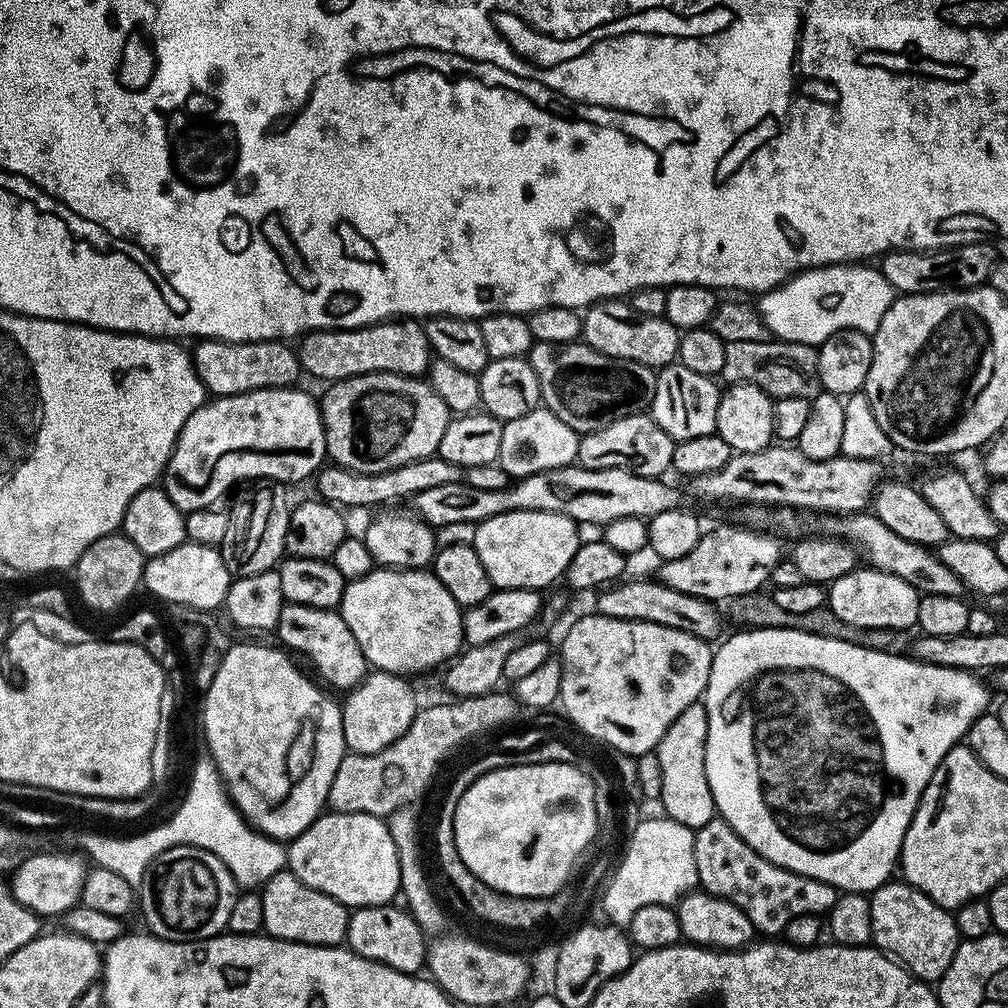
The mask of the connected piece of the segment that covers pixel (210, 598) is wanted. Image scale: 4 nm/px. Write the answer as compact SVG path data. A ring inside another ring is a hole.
M185 542L166 554L151 557L144 565L142 584L145 589L148 587L158 599L169 600L172 606L184 605L186 608L211 610L210 608L219 609L223 605L233 579L232 573L226 570L226 562L221 558L219 548Z

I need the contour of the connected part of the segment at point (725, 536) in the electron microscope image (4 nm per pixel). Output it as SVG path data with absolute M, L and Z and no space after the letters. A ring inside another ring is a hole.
M735 522L712 528L701 535L698 546L682 558L663 561L658 579L667 588L703 600L723 602L751 592L761 591L769 583L774 566L782 558L780 544L767 531L745 528Z

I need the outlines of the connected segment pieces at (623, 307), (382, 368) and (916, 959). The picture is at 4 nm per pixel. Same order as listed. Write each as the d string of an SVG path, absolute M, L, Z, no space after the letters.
M620 298L599 301L582 316L583 343L615 360L629 360L653 370L664 368L677 359L681 335L681 329L675 328L663 316L638 314L631 303Z
M393 318L379 324L369 324L367 328L323 328L317 332L305 332L298 340L300 367L316 380L335 382L351 376L361 376L371 372L393 372L399 376L423 377L430 363L428 339L424 324L416 318Z
M889 882L877 888L870 896L870 922L872 923L871 943L879 951L904 965L913 976L925 982L938 982L946 974L950 962L956 957L956 947L962 939L956 929L955 915L949 909L940 908L929 896L922 894L907 882Z

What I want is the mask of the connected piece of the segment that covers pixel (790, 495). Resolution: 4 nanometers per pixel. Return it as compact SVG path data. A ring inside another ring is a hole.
M769 446L757 452L737 452L726 466L710 474L698 474L687 481L700 500L725 500L731 506L763 504L773 509L791 508L823 514L863 512L871 505L881 483L879 460L835 456L825 460L806 458L795 446Z

